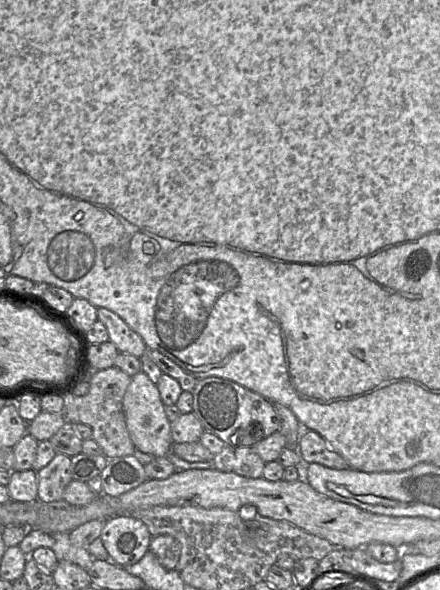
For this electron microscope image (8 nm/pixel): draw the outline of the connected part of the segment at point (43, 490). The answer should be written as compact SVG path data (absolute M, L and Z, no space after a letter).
M56 453L54 458L37 471L37 499L45 503L63 500L65 487L71 482L71 457Z

